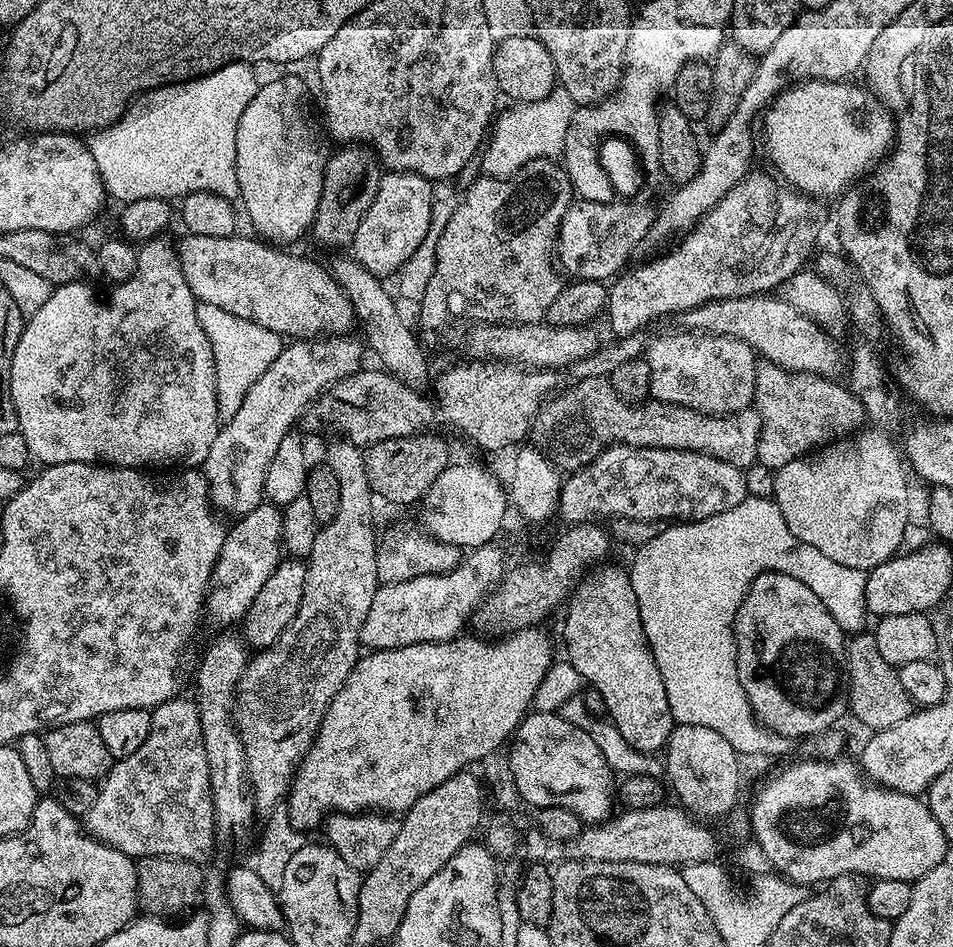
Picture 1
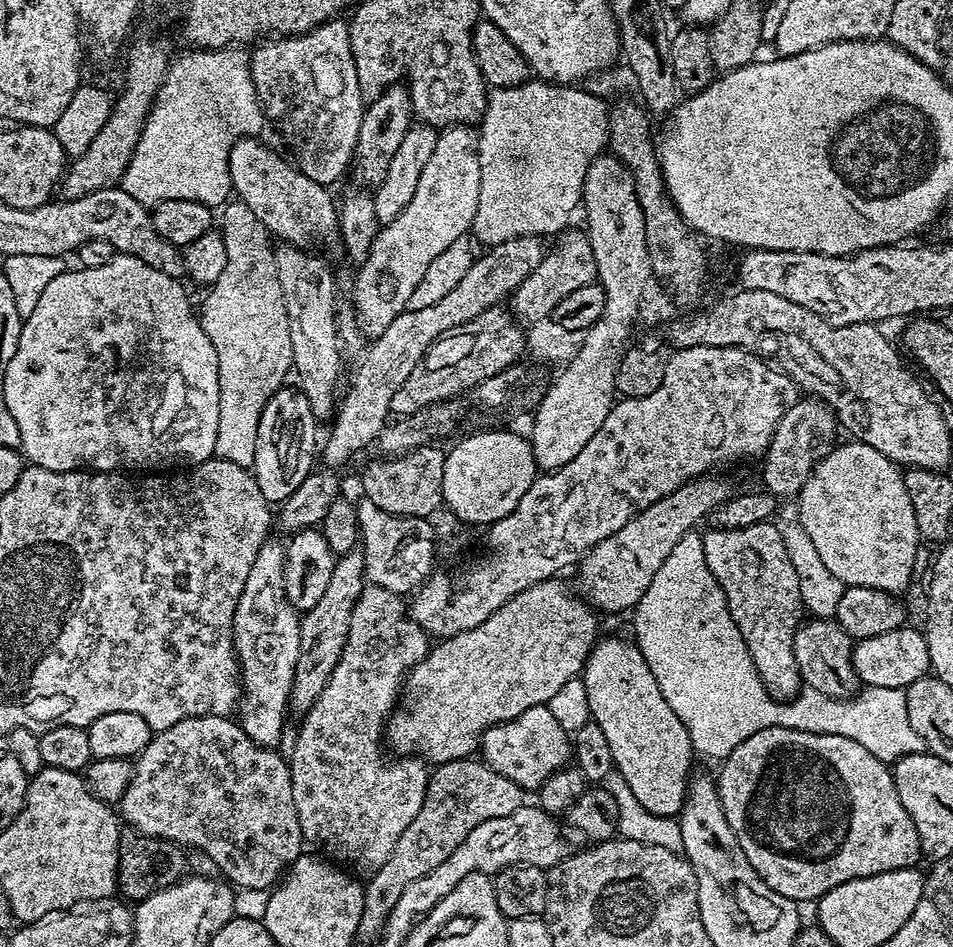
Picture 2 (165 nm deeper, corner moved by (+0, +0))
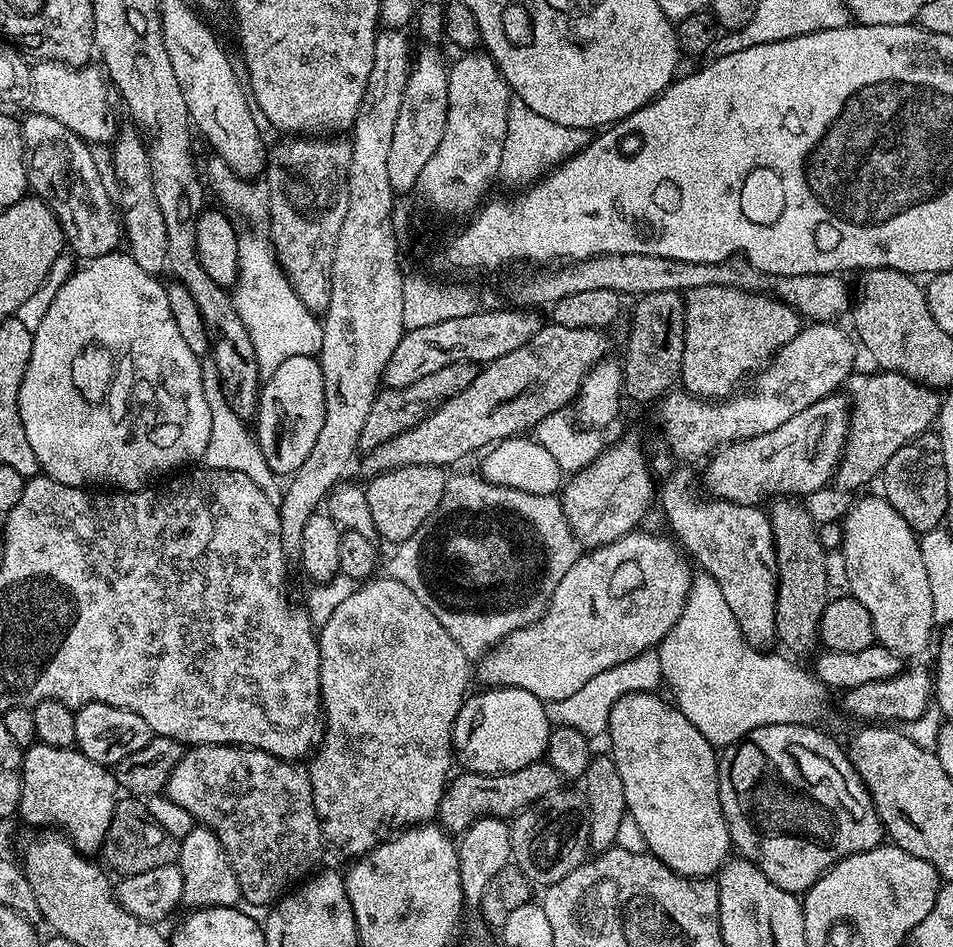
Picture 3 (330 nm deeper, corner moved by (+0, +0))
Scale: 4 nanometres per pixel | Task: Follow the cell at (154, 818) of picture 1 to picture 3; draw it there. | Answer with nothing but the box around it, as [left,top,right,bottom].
[166,744,326,906]

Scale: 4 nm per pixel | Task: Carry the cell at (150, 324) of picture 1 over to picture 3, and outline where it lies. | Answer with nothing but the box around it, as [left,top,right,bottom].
[18,250,212,492]

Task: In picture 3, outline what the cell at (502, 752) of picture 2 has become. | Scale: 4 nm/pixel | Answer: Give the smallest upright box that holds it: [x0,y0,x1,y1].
[452,686,550,776]

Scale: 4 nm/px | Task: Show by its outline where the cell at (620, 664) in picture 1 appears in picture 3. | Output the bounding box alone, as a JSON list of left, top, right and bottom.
[606,692,734,878]

